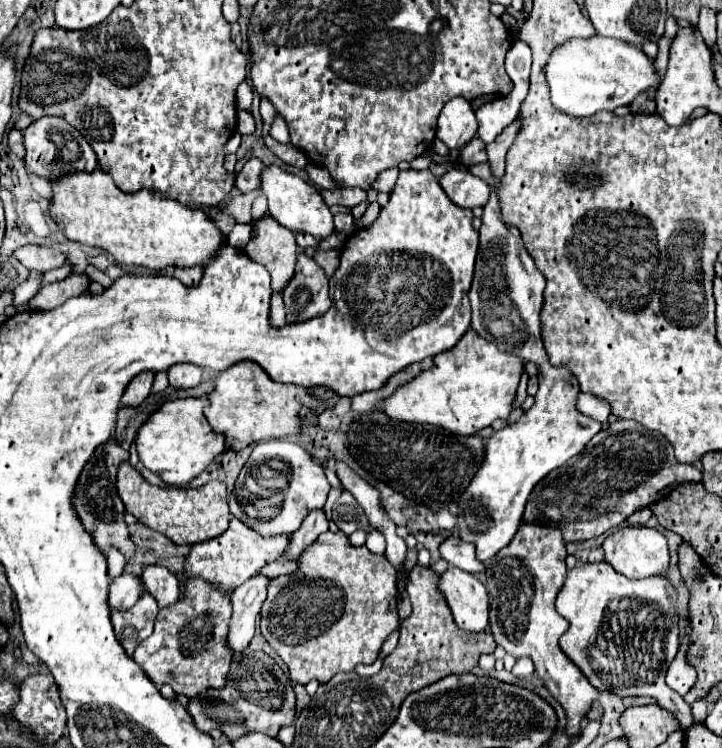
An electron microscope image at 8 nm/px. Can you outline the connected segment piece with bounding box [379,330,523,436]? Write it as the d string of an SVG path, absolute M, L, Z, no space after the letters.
M467 330L453 350L437 354L431 370L421 372L415 380L401 386L393 396L381 402L379 410L393 420L433 424L465 436L477 434L495 420L505 420L509 416L517 396L521 370L523 360L519 356L503 354L475 330Z

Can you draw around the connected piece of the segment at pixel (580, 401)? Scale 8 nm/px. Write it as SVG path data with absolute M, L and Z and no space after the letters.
M579 394L577 396L577 410L601 424L607 422L607 416L609 416L609 404L593 394Z

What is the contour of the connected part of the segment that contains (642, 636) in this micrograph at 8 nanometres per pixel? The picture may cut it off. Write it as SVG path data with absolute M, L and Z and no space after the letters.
M587 562L577 564L573 570L567 572L567 580L557 594L555 608L569 622L569 630L561 636L559 646L565 656L583 672L593 688L597 688L599 692L607 690L617 696L651 696L661 708L671 712L677 718L679 728L687 732L689 726L693 726L691 708L677 692L669 690L669 686L665 684L665 670L669 668L679 650L675 600L677 594L667 578L629 580L623 574L617 574L607 562Z

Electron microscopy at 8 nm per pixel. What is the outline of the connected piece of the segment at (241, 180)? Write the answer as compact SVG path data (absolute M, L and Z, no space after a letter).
M257 158L249 160L243 170L239 172L239 176L235 178L235 186L239 192L251 192L251 190L259 190L261 188L261 172L265 170L265 164Z

